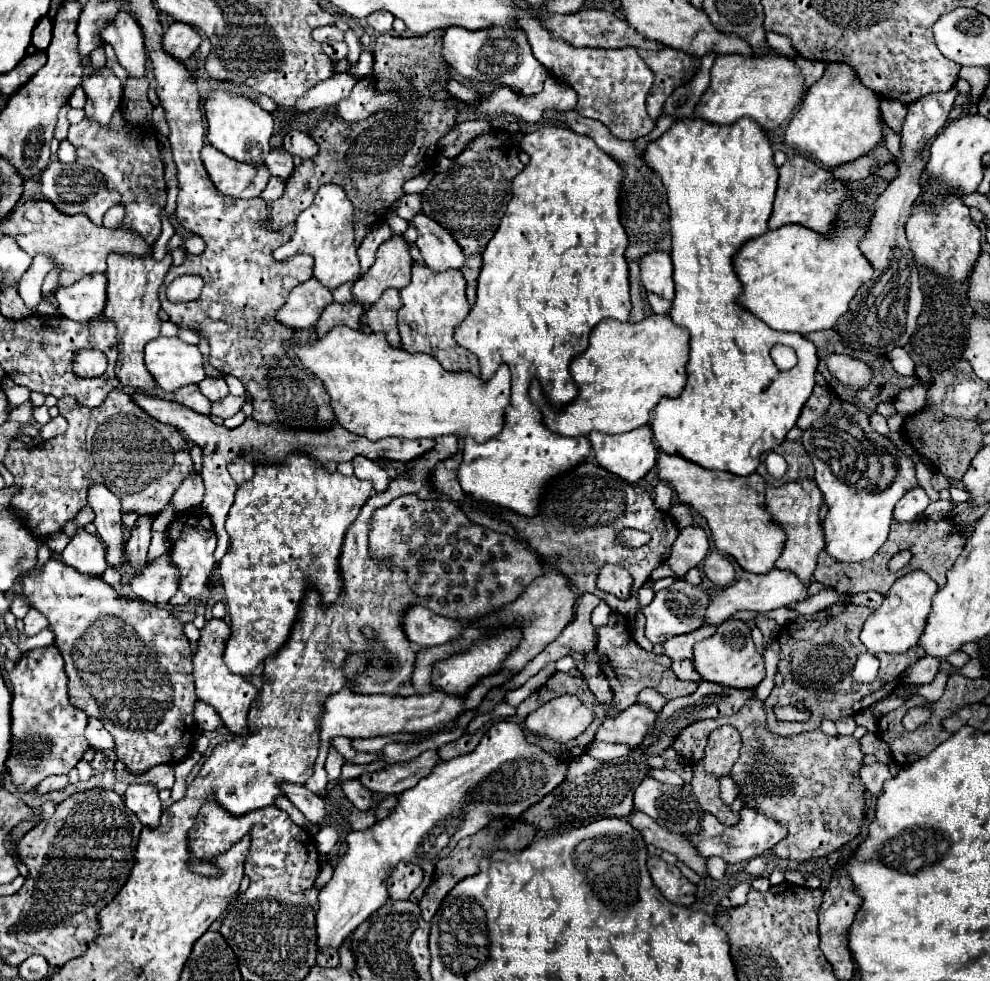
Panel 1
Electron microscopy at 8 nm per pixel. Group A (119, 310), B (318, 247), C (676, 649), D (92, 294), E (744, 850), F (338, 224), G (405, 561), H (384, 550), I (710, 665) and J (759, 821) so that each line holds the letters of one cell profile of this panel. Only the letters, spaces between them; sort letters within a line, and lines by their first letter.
A
B F
C
D
E J
G H
I

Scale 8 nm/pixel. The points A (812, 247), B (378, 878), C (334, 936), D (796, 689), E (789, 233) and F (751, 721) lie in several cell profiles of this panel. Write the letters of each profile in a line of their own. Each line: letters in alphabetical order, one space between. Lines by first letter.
A E
B C
D
F

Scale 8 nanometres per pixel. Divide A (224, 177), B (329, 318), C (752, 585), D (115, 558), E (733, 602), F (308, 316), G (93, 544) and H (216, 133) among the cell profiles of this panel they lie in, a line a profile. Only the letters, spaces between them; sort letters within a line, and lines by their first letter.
A
B
C E
D
F
G
H

